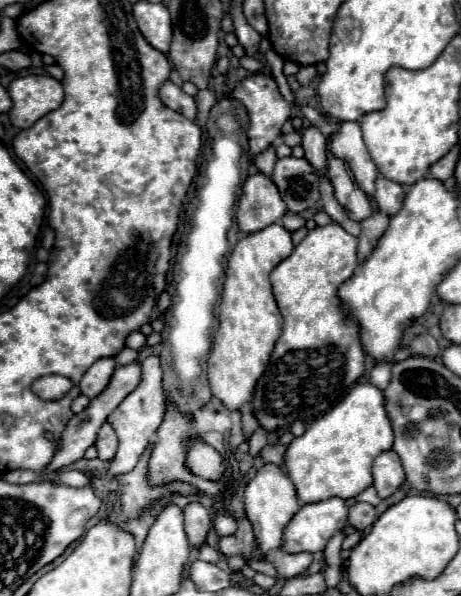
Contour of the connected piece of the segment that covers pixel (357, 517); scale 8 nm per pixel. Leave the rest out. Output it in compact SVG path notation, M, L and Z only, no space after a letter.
M357 502L355 506L349 508L349 524L357 530L367 530L375 520L377 520L375 506L367 502Z

